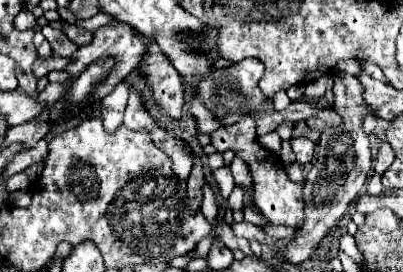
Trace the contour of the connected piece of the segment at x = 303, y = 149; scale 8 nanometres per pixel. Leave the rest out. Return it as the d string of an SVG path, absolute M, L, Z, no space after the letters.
M291 139L291 147L293 147L293 153L297 155L299 165L307 165L313 159L313 153L315 153L313 141L309 141L309 139Z

